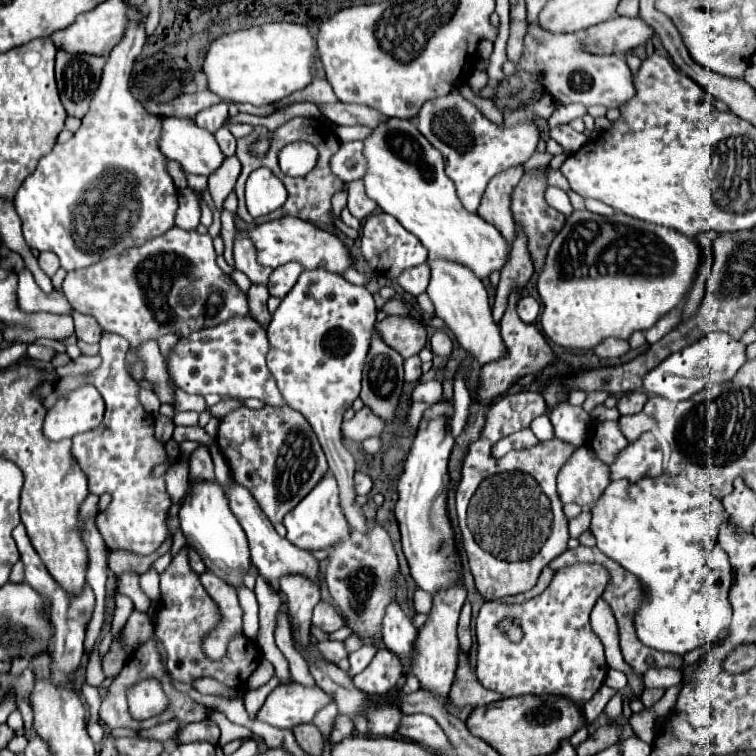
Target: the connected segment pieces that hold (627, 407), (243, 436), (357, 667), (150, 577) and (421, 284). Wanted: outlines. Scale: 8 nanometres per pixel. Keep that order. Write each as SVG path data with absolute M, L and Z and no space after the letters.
M627 392L619 398L619 412L625 416L625 414L637 414L641 412L643 404L647 402L647 394L645 392Z
M243 406L229 412L219 422L217 444L237 484L253 492L253 498L273 524L281 522L327 472L327 460L311 424L289 406L265 406L261 410Z
M365 644L357 652L353 652L351 654L351 672L349 672L349 676L355 676L361 670L365 670L375 654L377 654L377 646L373 646L373 644Z
M153 568L140 576L140 587L152 602L160 601L160 576Z
M421 264L421 266L407 268L405 272L401 272L401 276L397 276L397 284L399 284L405 292L409 292L409 294L413 294L413 296L419 296L421 292L427 290L429 278L431 278L429 266L427 266L427 264Z

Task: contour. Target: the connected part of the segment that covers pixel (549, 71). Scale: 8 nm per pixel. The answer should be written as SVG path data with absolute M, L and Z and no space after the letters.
M533 24L525 36L525 50L517 66L541 74L547 92L561 104L581 102L585 106L601 104L607 108L619 108L633 96L633 76L627 62L617 54L597 56L583 52L577 34L551 34Z

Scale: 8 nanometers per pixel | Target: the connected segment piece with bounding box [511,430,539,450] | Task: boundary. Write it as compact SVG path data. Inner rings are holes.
M519 430L519 432L511 434L511 436L519 436L519 450L531 448L531 446L535 446L539 442L531 430Z

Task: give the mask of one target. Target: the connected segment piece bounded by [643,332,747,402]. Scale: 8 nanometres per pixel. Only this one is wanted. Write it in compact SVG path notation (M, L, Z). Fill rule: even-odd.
M711 332L705 338L701 338L699 342L683 348L681 352L671 354L665 362L661 362L657 368L653 368L645 376L643 388L647 392L663 396L667 400L681 402L681 400L687 400L693 394L701 392L711 380L713 382L731 380L745 362L747 362L747 354L745 354L745 346L741 344L741 340L729 336L727 332Z

